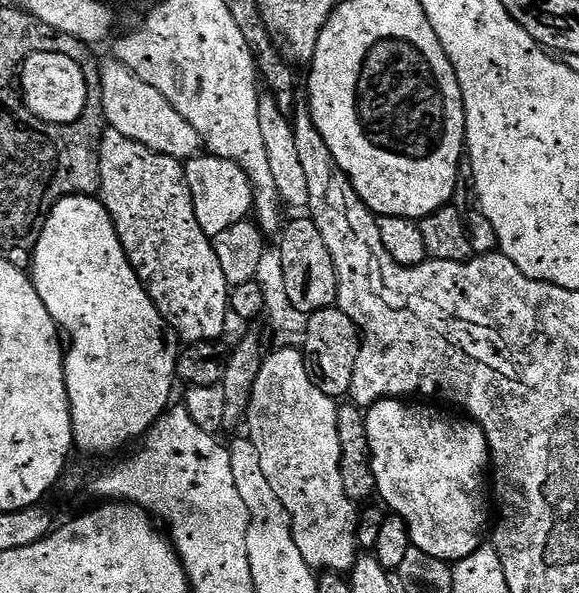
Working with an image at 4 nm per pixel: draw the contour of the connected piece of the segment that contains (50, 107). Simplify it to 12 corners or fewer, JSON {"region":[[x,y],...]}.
{"region":[[35,51],[17,76],[23,104],[46,123],[83,116],[83,65]]}

